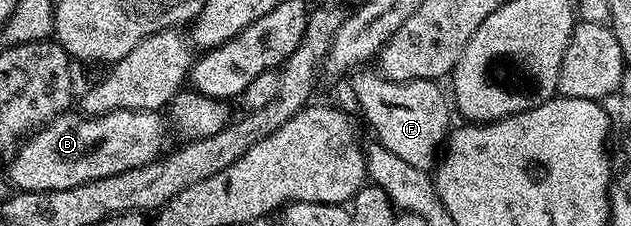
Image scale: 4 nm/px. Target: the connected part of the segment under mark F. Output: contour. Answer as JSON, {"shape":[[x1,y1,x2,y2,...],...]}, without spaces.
{"shape":[[376,71,359,73,355,74,357,77,352,89,356,92,356,101,360,104,365,119,376,128,376,133,380,136,377,137,379,144,394,151,400,159,406,159,406,163,427,170,437,160,438,150,445,144,450,132,450,105,445,92,443,95,435,80,389,81]]}

